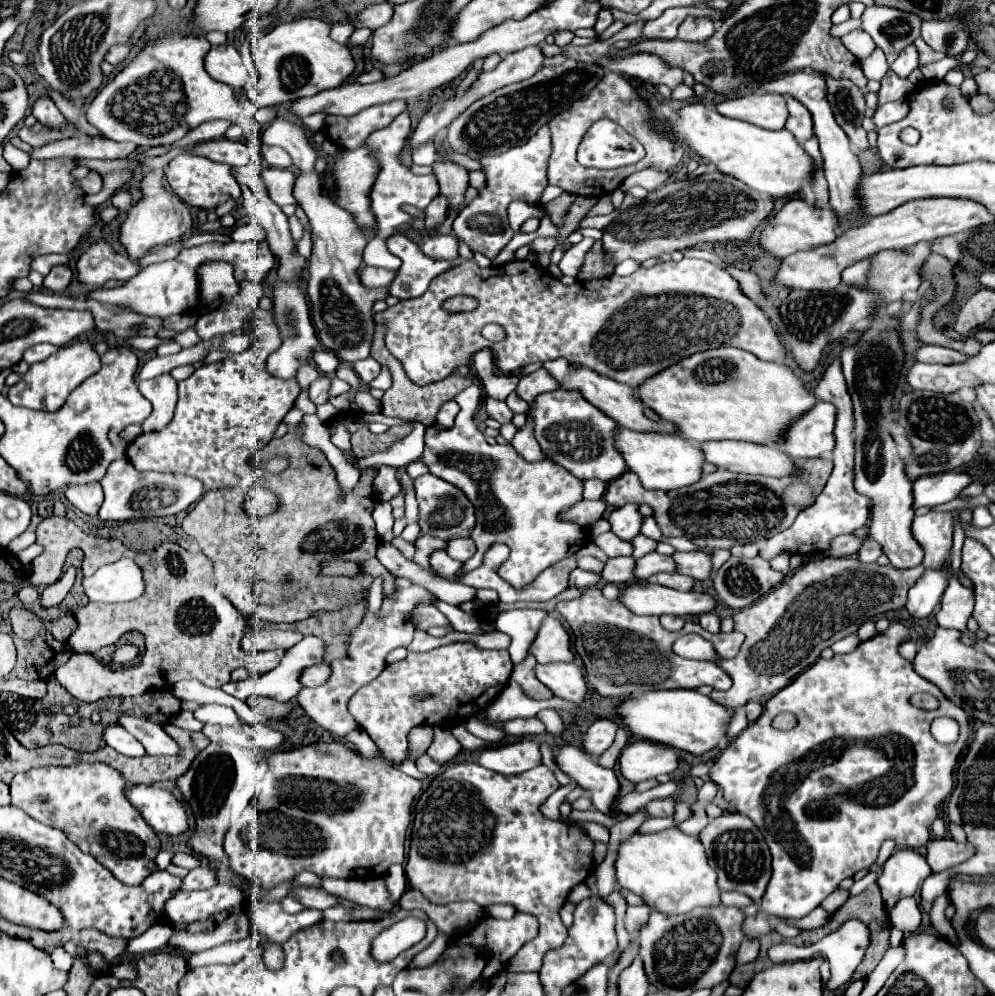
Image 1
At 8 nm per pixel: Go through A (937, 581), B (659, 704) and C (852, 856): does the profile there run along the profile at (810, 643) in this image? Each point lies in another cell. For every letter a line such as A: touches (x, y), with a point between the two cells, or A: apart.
A: touches (911, 586)
B: touches (720, 703)
C: touches (792, 681)

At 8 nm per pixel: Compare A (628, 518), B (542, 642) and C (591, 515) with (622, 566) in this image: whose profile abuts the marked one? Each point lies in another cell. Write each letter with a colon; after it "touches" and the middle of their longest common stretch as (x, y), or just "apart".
A: apart
B: apart
C: apart

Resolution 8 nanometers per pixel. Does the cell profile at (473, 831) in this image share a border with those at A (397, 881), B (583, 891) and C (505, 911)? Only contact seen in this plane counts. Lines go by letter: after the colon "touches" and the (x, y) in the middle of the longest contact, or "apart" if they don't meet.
A: touches (406, 876)
B: touches (573, 887)
C: touches (502, 903)

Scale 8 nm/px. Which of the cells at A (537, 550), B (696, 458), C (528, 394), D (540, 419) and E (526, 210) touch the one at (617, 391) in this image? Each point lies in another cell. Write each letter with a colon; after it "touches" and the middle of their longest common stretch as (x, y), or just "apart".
A: apart
B: touches (647, 431)
C: touches (552, 375)
D: touches (592, 403)
E: apart

